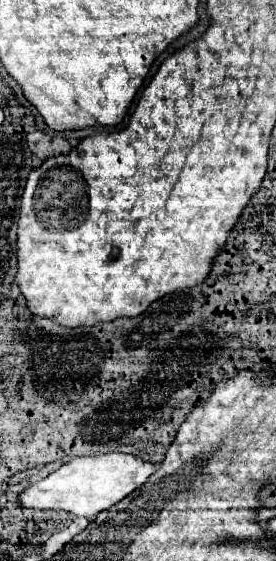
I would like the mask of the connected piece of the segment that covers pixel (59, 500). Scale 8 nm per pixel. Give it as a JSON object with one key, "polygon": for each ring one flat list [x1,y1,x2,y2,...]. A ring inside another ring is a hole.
{"polygon":[[109,452,101,456,77,456,61,464,43,480,33,482,25,490,21,490,17,494,17,502,33,510,55,508,55,510,71,512,75,516,93,518,97,512,107,510,109,506,117,504,121,498,125,498,133,490,141,488,153,472,155,472,153,464,143,462,141,458,135,458,133,454]]}

